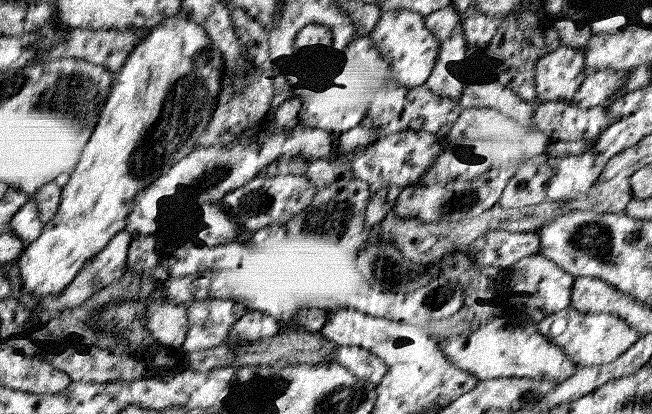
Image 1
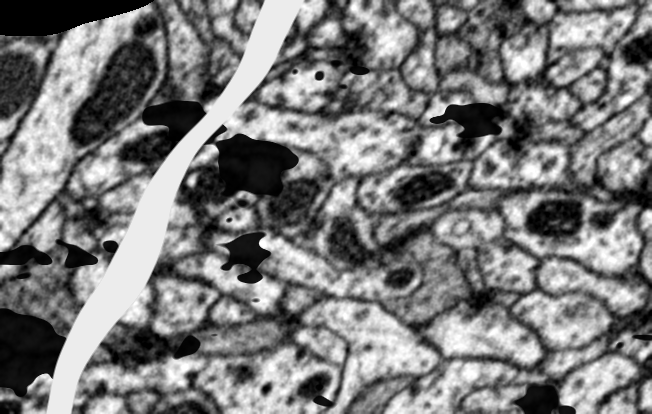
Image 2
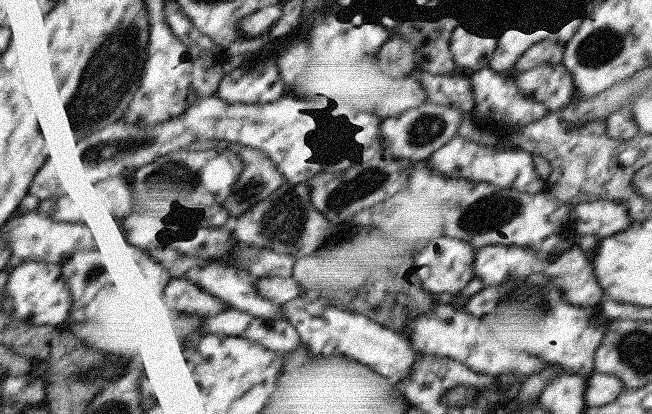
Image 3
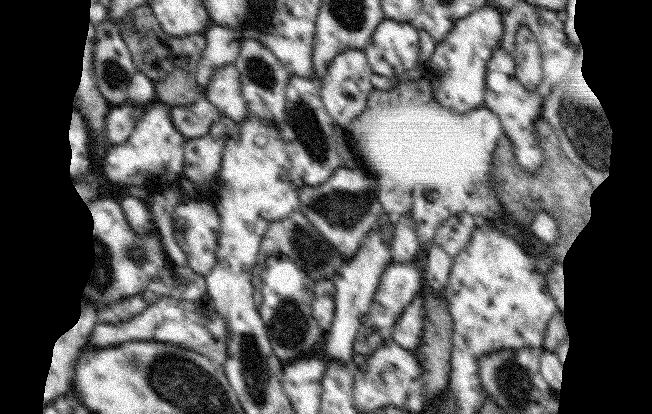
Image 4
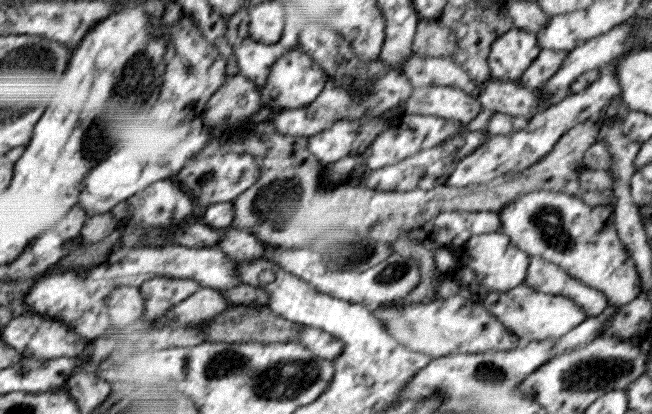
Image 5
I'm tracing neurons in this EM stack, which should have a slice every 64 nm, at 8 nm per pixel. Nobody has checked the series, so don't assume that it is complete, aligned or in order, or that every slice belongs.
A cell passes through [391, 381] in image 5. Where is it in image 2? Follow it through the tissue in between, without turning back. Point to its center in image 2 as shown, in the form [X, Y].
[379, 348]

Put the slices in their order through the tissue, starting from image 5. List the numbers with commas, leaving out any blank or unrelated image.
5, 1, 2, 4, 3

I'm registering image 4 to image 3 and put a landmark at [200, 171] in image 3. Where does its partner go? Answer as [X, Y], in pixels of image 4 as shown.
[282, 295]

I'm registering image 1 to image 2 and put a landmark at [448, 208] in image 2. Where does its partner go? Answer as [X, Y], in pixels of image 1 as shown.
[481, 225]

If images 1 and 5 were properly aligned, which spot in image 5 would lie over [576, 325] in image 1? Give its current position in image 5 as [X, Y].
[528, 301]

